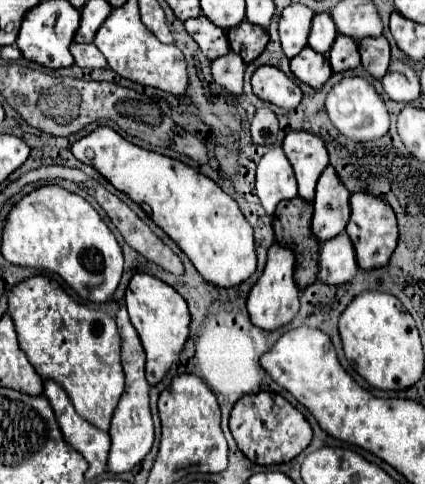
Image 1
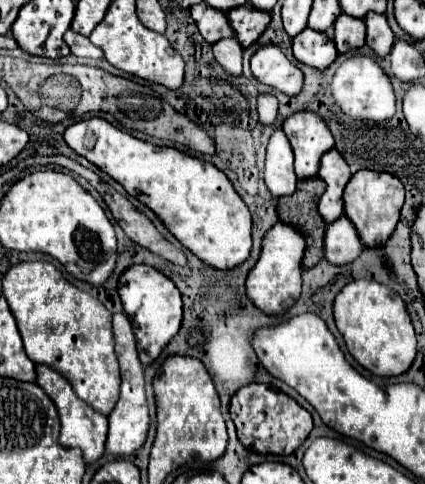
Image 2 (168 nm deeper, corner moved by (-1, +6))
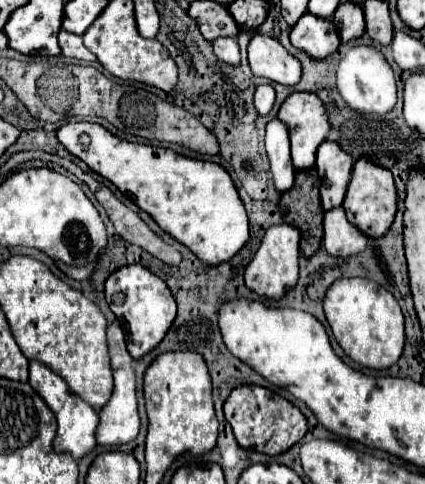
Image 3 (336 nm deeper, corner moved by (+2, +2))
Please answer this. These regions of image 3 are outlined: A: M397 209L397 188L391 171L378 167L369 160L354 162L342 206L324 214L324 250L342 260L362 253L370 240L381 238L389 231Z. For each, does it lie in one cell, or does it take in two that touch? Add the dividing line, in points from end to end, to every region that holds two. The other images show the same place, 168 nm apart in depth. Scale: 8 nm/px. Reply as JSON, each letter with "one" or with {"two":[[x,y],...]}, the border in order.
{"A":{"two":[[342,206],[346,218],[369,240]]}}

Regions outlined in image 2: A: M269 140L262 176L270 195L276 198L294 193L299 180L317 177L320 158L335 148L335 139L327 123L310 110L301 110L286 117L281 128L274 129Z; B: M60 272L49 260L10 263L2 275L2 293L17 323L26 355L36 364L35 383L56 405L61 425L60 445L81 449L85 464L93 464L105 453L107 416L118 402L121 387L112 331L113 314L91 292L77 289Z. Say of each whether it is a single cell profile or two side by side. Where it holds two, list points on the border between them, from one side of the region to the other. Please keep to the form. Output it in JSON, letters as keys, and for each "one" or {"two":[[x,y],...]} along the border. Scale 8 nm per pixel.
{"A":{"two":[[281,128],[292,150],[294,173],[298,180]]},"B":{"two":[[36,365],[39,363],[47,364],[57,370],[82,400],[107,415]]}}

